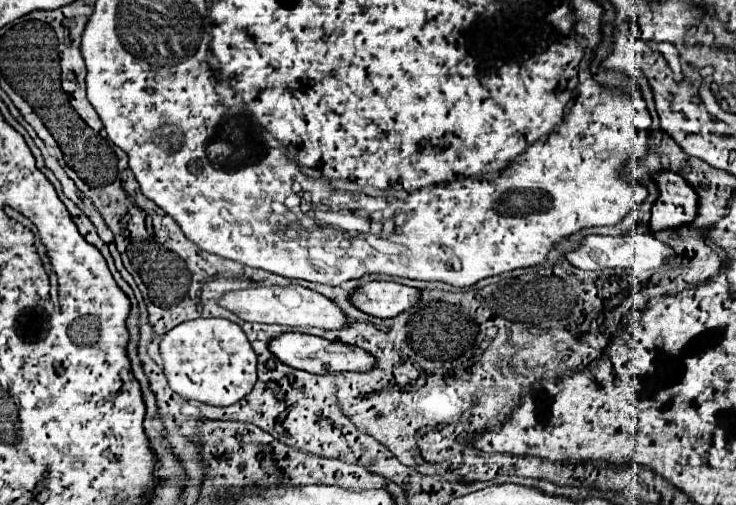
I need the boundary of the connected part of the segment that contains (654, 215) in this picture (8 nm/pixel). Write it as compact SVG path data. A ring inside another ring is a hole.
M661 172L653 176L659 186L659 200L651 208L651 228L679 228L697 218L699 198L693 188L675 172Z

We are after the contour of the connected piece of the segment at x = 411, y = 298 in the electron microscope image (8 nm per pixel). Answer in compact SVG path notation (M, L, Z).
M367 282L353 294L353 304L377 318L395 318L421 300L421 290L397 282Z

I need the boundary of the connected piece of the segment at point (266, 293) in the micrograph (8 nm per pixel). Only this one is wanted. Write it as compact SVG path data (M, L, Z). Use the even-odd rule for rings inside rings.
M259 286L239 292L225 294L219 304L247 322L265 322L265 324L285 324L285 326L317 326L325 330L339 330L347 326L347 316L323 294L303 288L303 286Z

